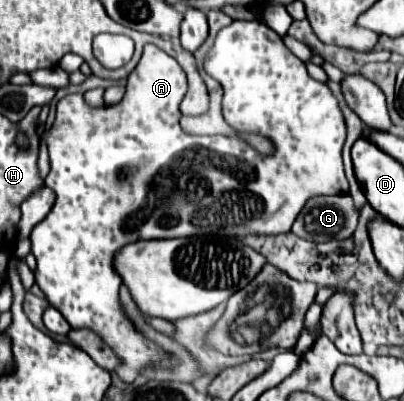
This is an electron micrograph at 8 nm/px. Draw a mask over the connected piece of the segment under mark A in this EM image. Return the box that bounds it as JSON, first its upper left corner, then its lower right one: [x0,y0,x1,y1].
[30,19,348,385]

